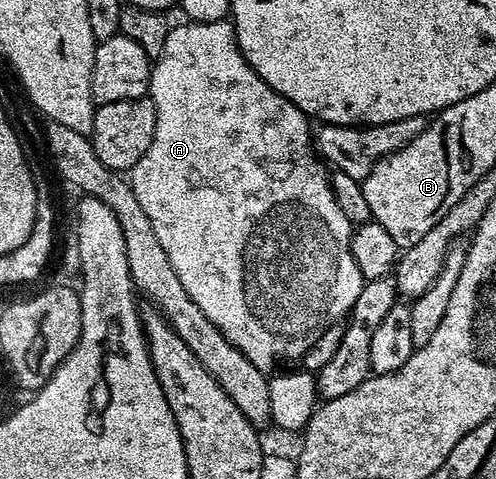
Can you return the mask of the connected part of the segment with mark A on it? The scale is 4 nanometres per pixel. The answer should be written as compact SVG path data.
M226 19L212 21L211 23L182 21L179 27L178 24L171 26L170 32L168 33L168 41L164 41L164 53L162 54L162 58L153 64L150 73L150 90L148 97L156 105L156 133L152 133L152 145L148 145L148 153L144 153L144 157L140 157L140 161L136 161L136 165L129 171L128 182L132 193L136 193L136 201L140 201L140 209L144 209L144 214L148 217L148 221L152 221L152 233L156 233L156 237L159 239L164 253L168 253L168 261L172 265L172 269L176 269L176 277L180 277L180 285L184 285L184 290L188 293L188 297L200 307L200 313L204 313L204 317L208 317L208 321L212 321L212 325L224 335L232 346L236 349L240 349L240 353L244 353L244 357L248 357L248 361L252 361L252 365L256 365L257 367L263 366L262 347L266 351L274 350L274 355L278 359L290 358L297 360L306 352L306 348L313 345L316 340L322 336L324 329L328 329L334 323L339 322L343 317L349 316L356 297L360 297L362 284L364 282L363 272L358 268L356 261L353 259L353 251L350 248L352 224L348 221L348 217L344 217L344 212L341 211L340 205L336 205L334 194L330 188L330 175L328 174L327 168L320 162L319 156L312 146L312 127L310 131L310 126L312 126L311 120L299 107L292 105L292 101L288 101L288 97L276 93L276 89L269 87L256 73L256 69L252 69L248 65L248 61L242 56L238 48L233 22L227 21Z

